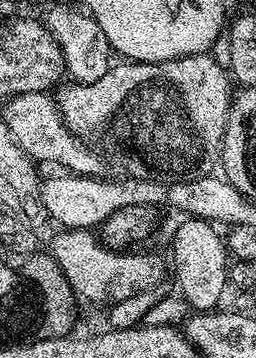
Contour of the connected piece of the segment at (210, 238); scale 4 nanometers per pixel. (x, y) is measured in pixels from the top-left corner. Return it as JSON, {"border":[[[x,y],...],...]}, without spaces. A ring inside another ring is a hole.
{"border":[[[195,218],[185,219],[185,224],[180,224],[176,228],[176,233],[172,236],[172,260],[170,256],[170,264],[176,267],[176,284],[178,287],[179,295],[184,297],[184,300],[187,302],[189,309],[195,310],[196,312],[207,312],[209,310],[215,309],[217,307],[216,304],[220,299],[224,296],[224,287],[228,288],[230,284],[230,253],[228,249],[228,245],[226,243],[225,237],[223,235],[219,236],[217,229],[213,227],[211,223],[207,220],[198,220]]]}

